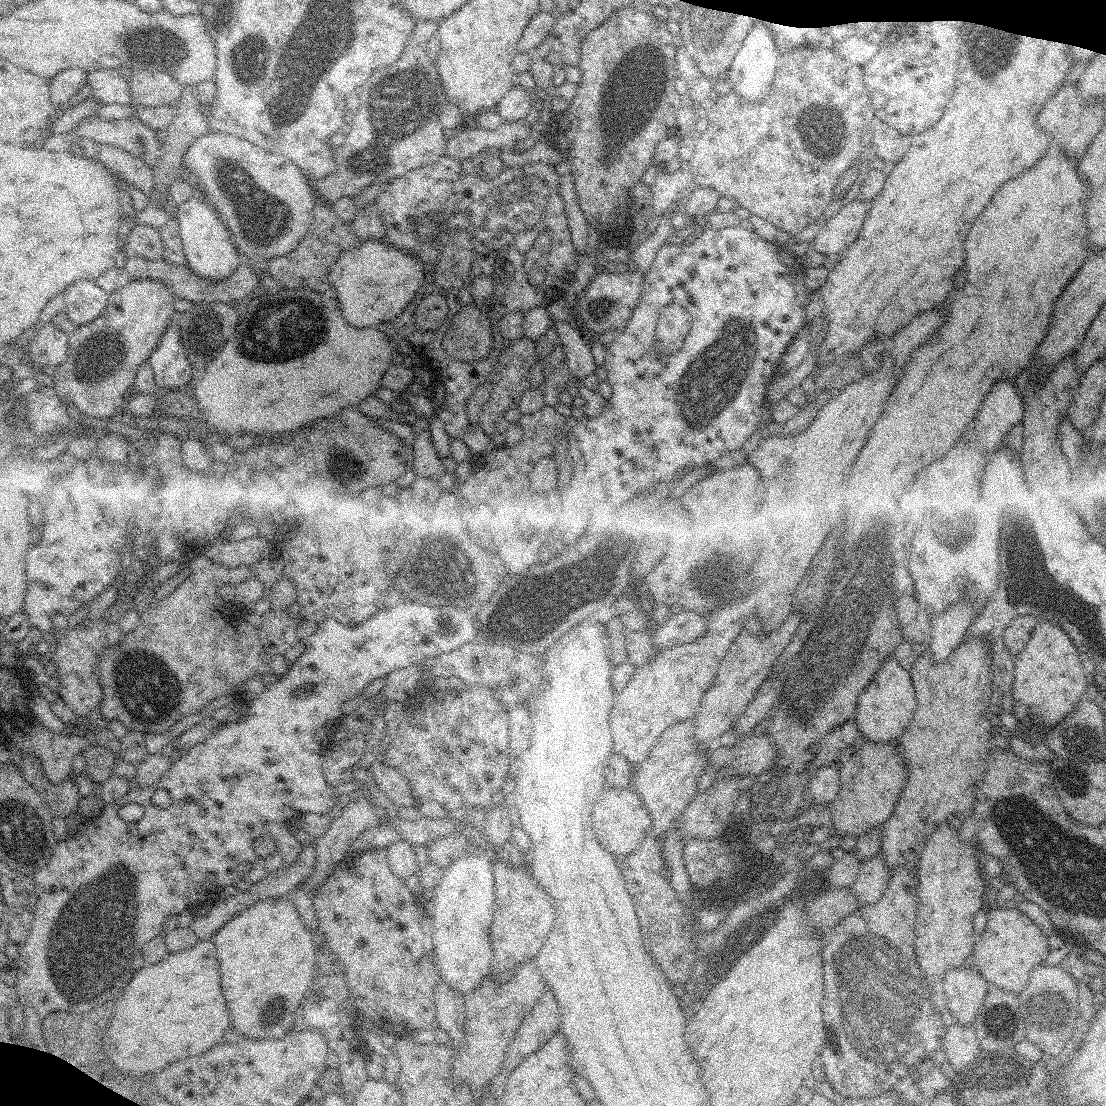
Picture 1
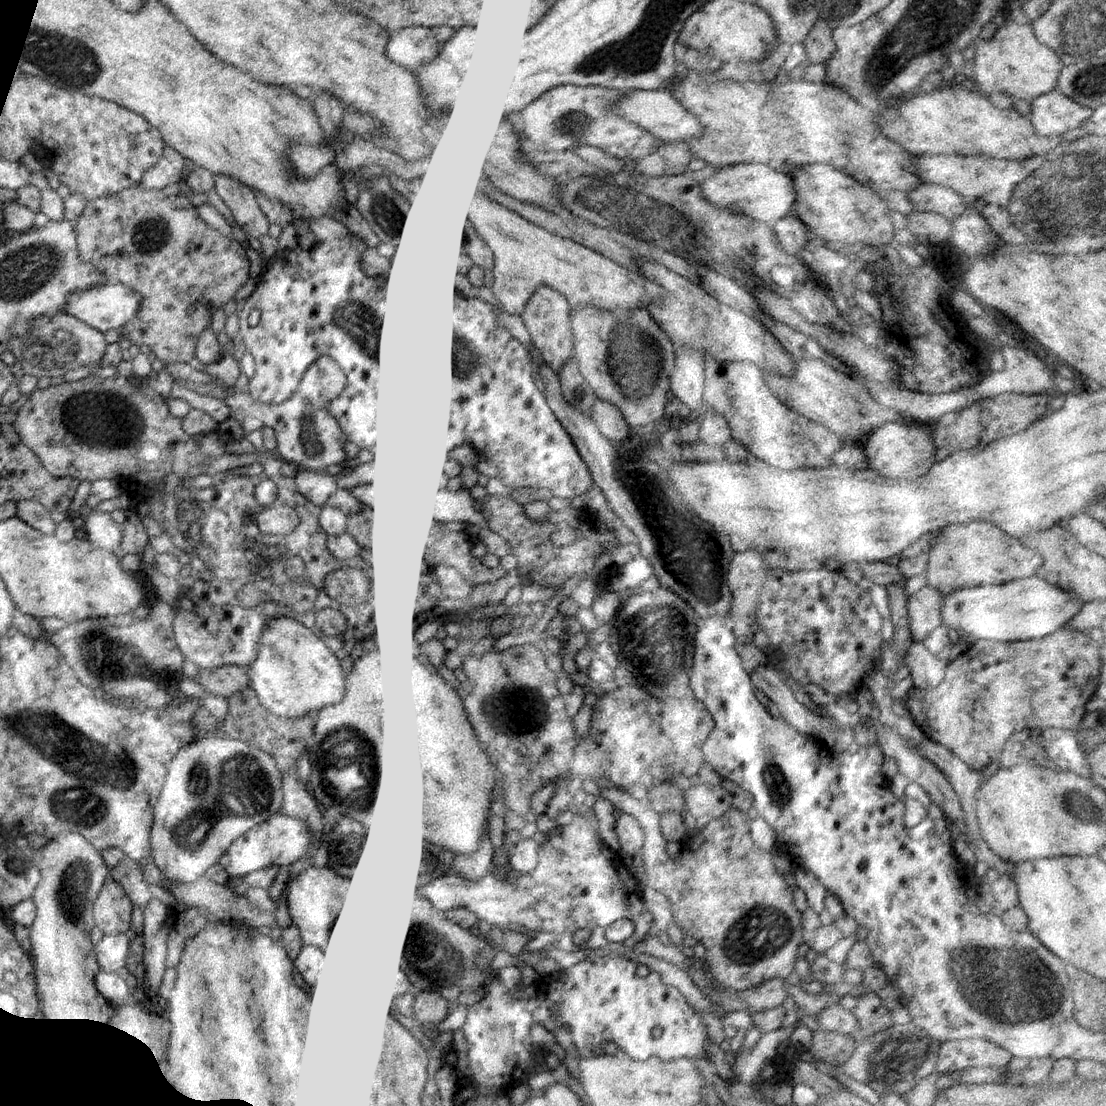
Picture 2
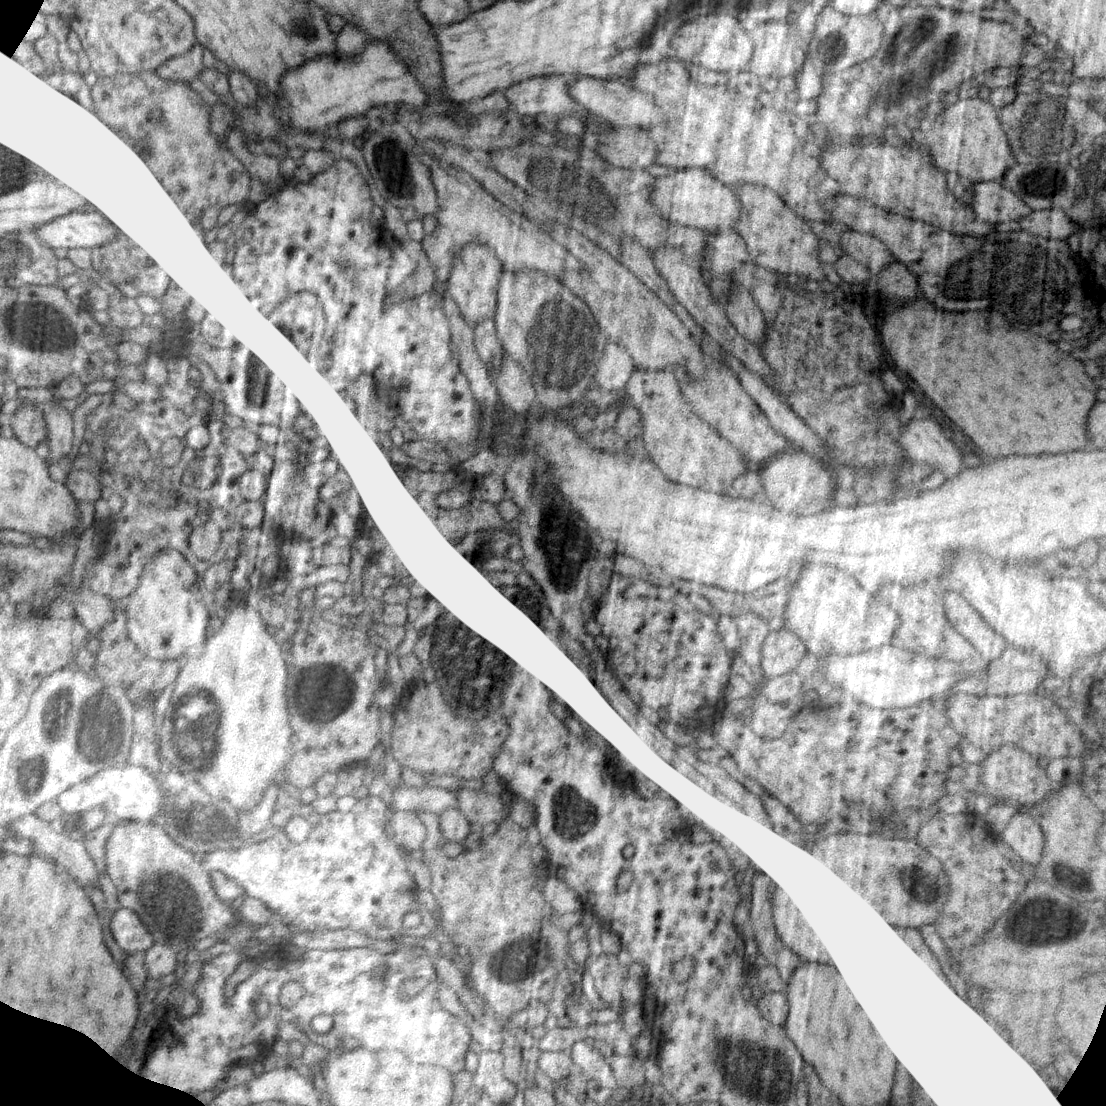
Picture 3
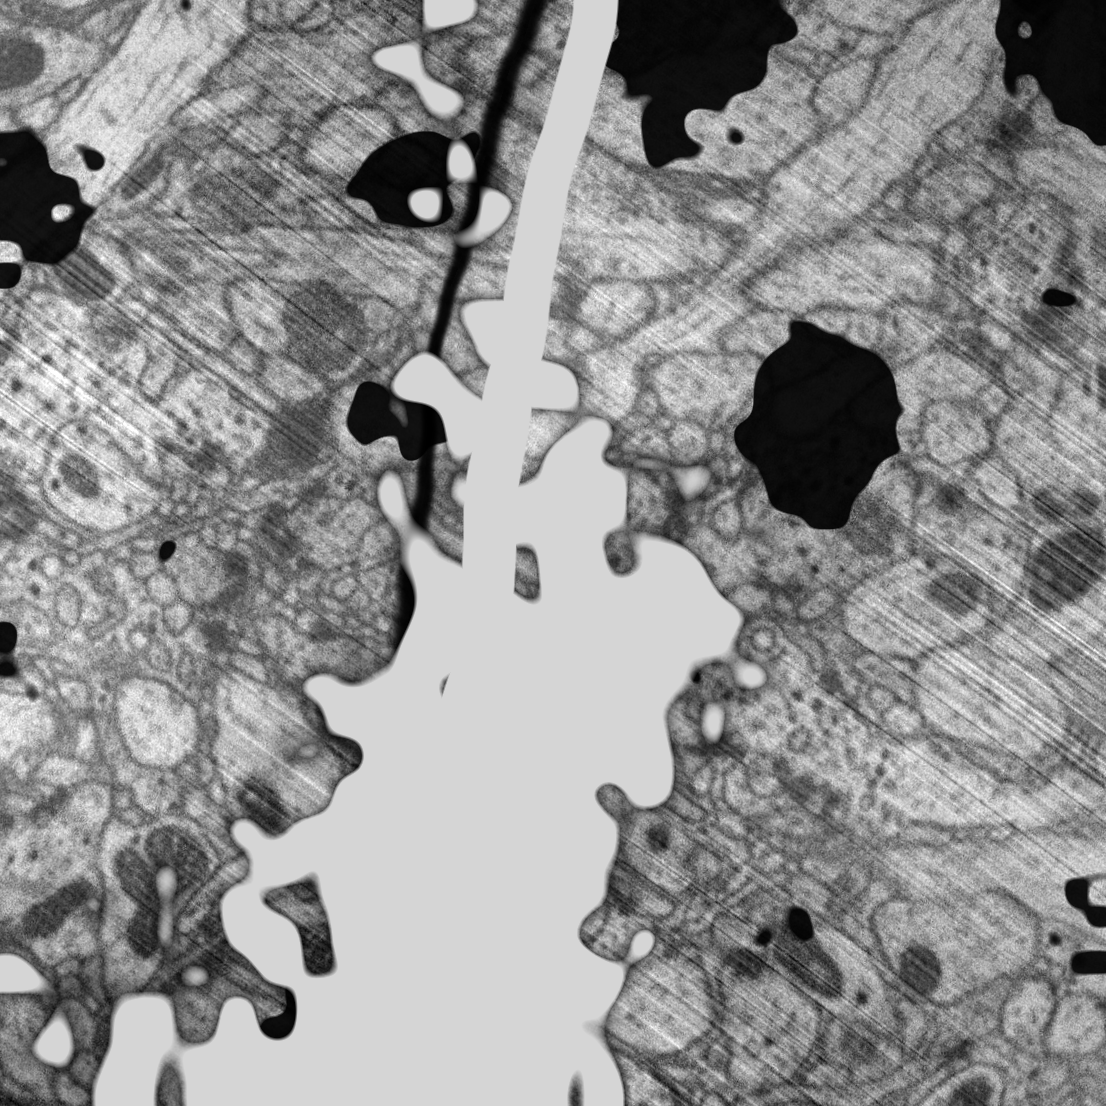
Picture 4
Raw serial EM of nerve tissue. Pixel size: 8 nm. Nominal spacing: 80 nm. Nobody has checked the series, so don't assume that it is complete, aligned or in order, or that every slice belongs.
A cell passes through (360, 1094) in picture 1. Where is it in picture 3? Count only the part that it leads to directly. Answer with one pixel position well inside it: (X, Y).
(1012, 774)

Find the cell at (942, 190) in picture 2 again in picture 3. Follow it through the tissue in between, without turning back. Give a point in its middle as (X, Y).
(868, 250)

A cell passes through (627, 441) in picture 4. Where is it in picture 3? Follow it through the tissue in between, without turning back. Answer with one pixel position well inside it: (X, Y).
(752, 630)

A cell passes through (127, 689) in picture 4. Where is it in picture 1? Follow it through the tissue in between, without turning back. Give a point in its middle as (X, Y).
(374, 281)

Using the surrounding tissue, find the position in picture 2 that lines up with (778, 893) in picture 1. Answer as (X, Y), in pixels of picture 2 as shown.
(970, 301)

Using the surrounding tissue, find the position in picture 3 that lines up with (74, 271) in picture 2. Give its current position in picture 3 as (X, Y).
(32, 185)

